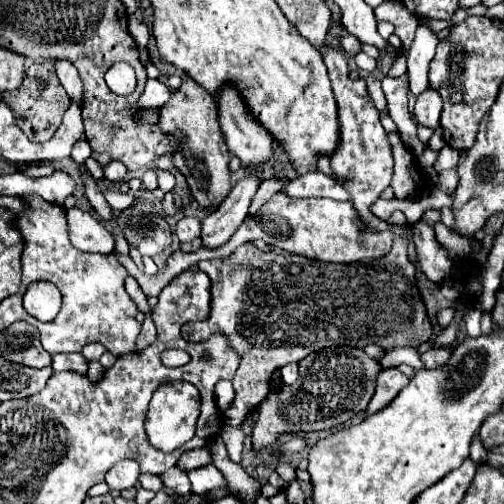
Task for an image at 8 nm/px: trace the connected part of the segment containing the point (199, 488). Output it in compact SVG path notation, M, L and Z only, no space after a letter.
M216 465L198 467L198 469L190 471L188 477L190 477L190 483L192 483L192 493L196 493L196 495L204 495L212 489L228 487L228 481L224 479L224 475L220 473L220 469Z

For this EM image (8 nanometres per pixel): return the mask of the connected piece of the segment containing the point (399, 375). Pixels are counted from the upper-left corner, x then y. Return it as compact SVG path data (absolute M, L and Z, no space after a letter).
M384 369L379 373L376 379L376 393L372 401L368 403L366 413L378 413L386 405L392 403L392 399L402 391L402 387L409 383L410 379L406 377L399 369Z

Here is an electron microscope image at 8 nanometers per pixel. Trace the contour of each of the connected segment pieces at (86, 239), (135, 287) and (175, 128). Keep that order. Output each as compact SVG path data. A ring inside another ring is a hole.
M74 207L66 211L68 235L76 249L86 253L110 253L114 251L114 239L110 231L94 219L90 213Z
M126 277L126 293L136 301L136 305L138 305L138 309L142 311L142 313L148 313L150 311L150 307L148 307L148 303L146 303L146 295L142 293L142 289L140 289L140 285L136 283L136 279L132 279L132 277Z
M188 75L182 77L180 89L174 91L174 97L158 109L158 127L164 135L180 135L182 143L172 153L176 169L186 177L192 197L198 201L200 207L216 207L226 199L230 193L230 153L224 143L224 135L218 123L218 105L212 95L202 89L194 79Z

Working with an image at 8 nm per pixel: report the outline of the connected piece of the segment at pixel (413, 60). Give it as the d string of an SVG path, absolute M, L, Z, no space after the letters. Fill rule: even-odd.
M418 23L414 43L408 51L408 77L410 77L410 91L420 95L428 87L428 63L434 57L434 49L438 45L438 35L426 25Z

